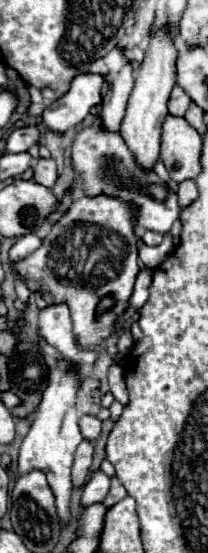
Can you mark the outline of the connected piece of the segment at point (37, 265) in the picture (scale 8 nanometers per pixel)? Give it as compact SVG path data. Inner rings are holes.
M82 197L58 219L42 245L16 261L16 271L34 293L42 293L48 305L66 303L72 315L74 339L80 349L98 349L114 333L120 315L128 309L136 275L140 273L140 235L128 207L114 197ZM114 295L114 311L98 315L98 299Z

